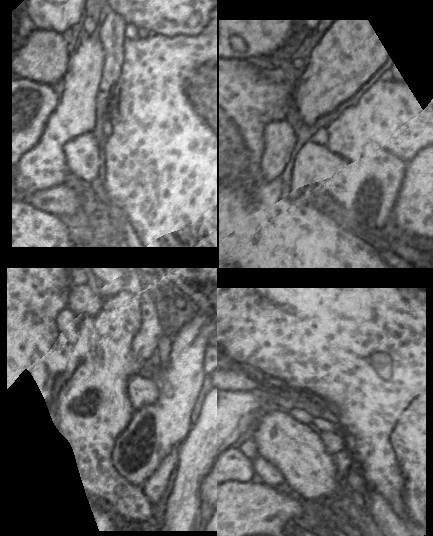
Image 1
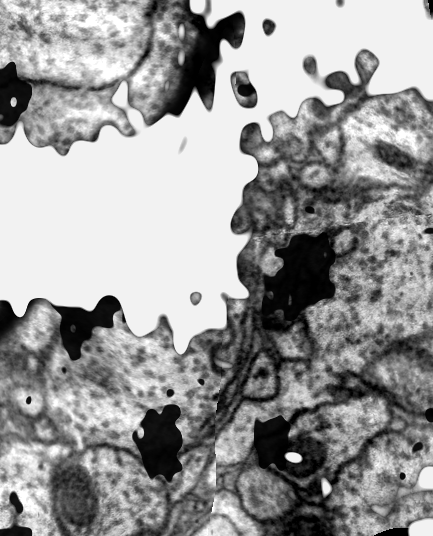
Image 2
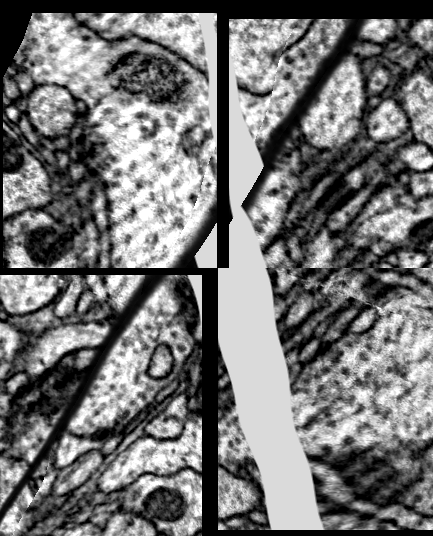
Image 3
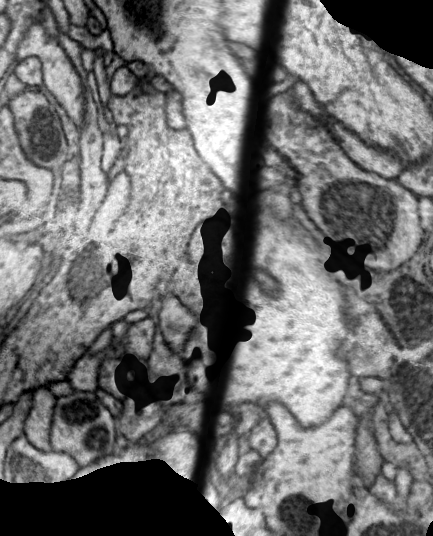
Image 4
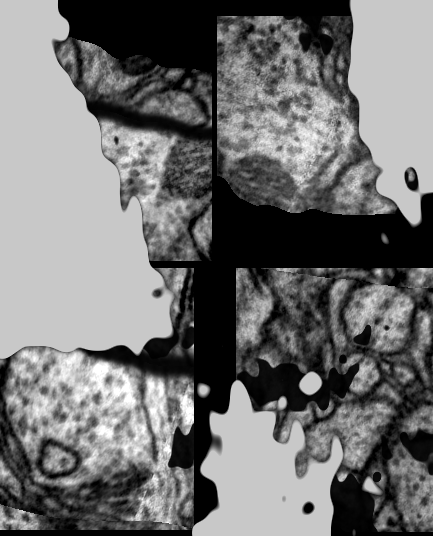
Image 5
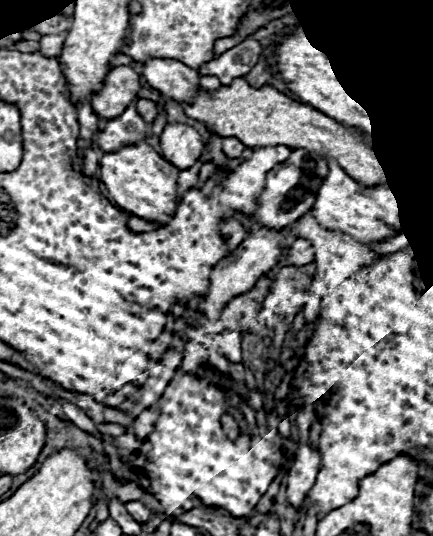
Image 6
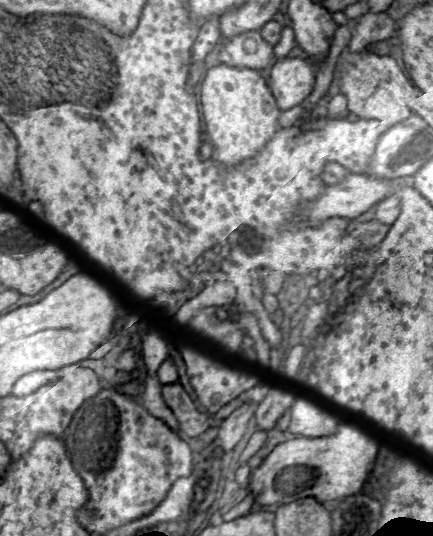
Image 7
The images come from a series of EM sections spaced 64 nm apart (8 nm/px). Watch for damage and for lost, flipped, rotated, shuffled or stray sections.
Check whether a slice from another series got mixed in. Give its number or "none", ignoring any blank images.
4

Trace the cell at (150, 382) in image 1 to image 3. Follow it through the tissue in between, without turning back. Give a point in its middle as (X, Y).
(411, 262)

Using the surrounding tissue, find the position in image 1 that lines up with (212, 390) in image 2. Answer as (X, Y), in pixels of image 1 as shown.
(132, 146)

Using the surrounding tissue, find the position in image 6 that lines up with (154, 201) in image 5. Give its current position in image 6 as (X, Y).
(26, 216)

